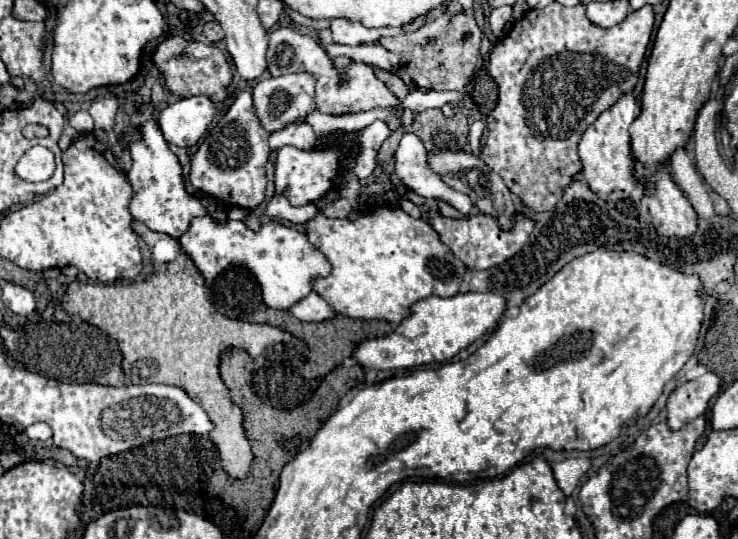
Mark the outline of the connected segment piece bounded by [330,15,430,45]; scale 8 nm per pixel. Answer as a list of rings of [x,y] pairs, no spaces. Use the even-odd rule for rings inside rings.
[[[420,15],[404,27],[388,27],[388,29],[366,29],[364,25],[352,25],[352,21],[348,21],[348,19],[332,19],[330,29],[332,29],[334,43],[340,43],[340,45],[372,45],[372,43],[380,41],[382,37],[412,33],[412,31],[420,29],[428,19],[430,19],[430,15]]]

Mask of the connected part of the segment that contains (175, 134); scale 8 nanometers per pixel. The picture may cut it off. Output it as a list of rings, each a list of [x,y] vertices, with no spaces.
[[[188,97],[162,109],[158,125],[168,143],[178,147],[192,147],[206,133],[214,115],[216,105],[210,97]]]

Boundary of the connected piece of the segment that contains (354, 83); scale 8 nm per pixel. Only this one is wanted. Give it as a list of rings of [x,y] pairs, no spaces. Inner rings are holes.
[[[292,27],[274,29],[270,33],[266,59],[268,59],[268,71],[272,77],[278,77],[288,71],[314,73],[314,77],[316,77],[315,103],[320,113],[346,115],[346,113],[358,113],[358,111],[368,111],[374,107],[388,107],[388,105],[398,103],[398,99],[386,89],[386,85],[380,79],[376,79],[370,65],[354,63],[354,65],[348,65],[346,71],[338,71],[338,69],[334,69],[332,59],[324,53],[324,49],[320,47],[320,43],[316,39],[312,39],[310,35],[302,35]],[[342,75],[346,75],[346,85],[340,83]]]

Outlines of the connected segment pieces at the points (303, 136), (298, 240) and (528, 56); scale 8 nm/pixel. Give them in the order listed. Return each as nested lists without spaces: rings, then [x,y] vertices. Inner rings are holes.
[[[300,123],[300,125],[288,125],[284,131],[271,134],[268,142],[270,151],[278,151],[284,145],[294,145],[298,149],[310,149],[316,145],[316,135],[308,123]]]
[[[234,207],[228,213],[228,223],[218,225],[212,217],[192,219],[190,229],[180,237],[180,245],[194,265],[202,271],[208,283],[216,279],[230,265],[246,265],[258,279],[262,287],[262,299],[272,309],[288,309],[300,321],[328,321],[336,317],[336,311],[318,295],[312,293],[312,283],[318,277],[326,277],[332,271],[326,255],[308,241],[304,233],[294,227],[280,223],[266,223],[258,233],[246,229],[246,213]],[[300,301],[300,303],[298,303]]]
[[[550,3],[544,9],[528,11],[514,23],[512,31],[488,55],[486,69],[498,85],[498,103],[486,119],[486,141],[482,147],[482,161],[496,171],[508,189],[522,199],[522,203],[536,211],[550,211],[562,199],[572,179],[582,171],[578,157],[578,143],[584,131],[612,107],[620,95],[630,91],[638,81],[638,69],[644,61],[654,29],[652,7],[632,11],[628,19],[610,29],[590,23],[584,15],[584,5],[564,7]]]

